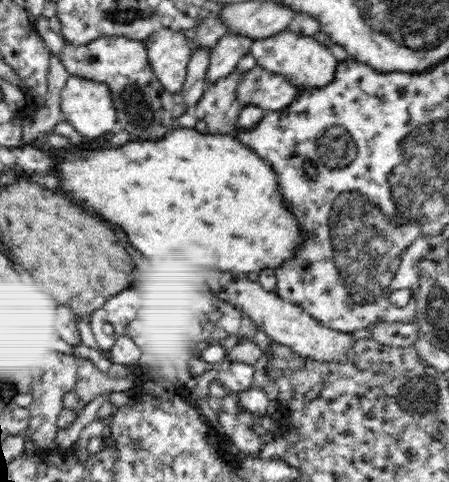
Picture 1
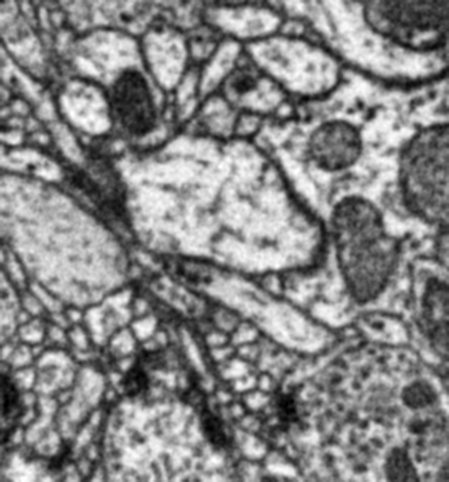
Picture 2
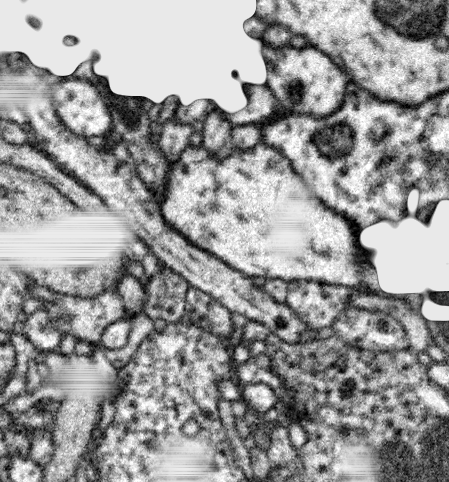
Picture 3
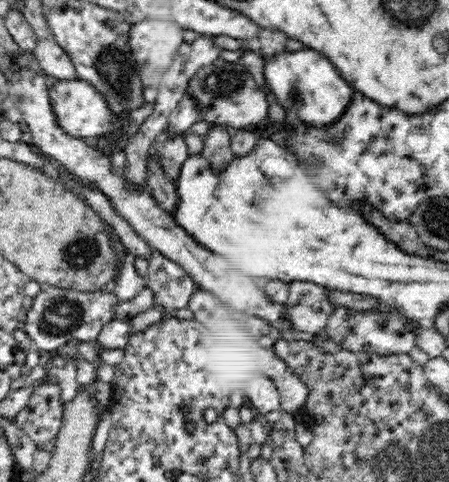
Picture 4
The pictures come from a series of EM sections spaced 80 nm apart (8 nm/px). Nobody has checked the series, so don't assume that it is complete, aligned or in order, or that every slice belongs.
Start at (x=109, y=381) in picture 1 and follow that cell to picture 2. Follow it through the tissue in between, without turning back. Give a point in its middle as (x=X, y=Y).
(x=91, y=384)

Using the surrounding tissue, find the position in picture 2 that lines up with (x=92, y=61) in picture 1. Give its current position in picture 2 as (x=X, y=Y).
(x=92, y=61)

